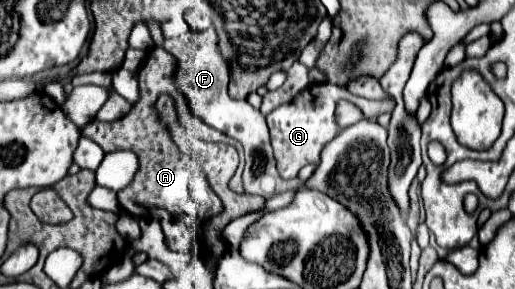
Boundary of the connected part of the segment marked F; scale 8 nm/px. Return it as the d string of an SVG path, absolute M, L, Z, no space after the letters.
M207 29L205 33L189 33L187 39L175 37L161 43L163 49L167 49L175 57L175 83L179 91L185 95L191 111L209 127L237 139L245 149L245 191L253 195L261 195L265 199L273 197L277 193L277 183L281 181L277 169L275 169L275 157L269 143L269 129L265 123L265 115L261 115L259 109L253 109L246 99L235 100L227 95L227 81L229 81L229 69L227 61L223 61L219 49L217 49L217 33L215 29Z

